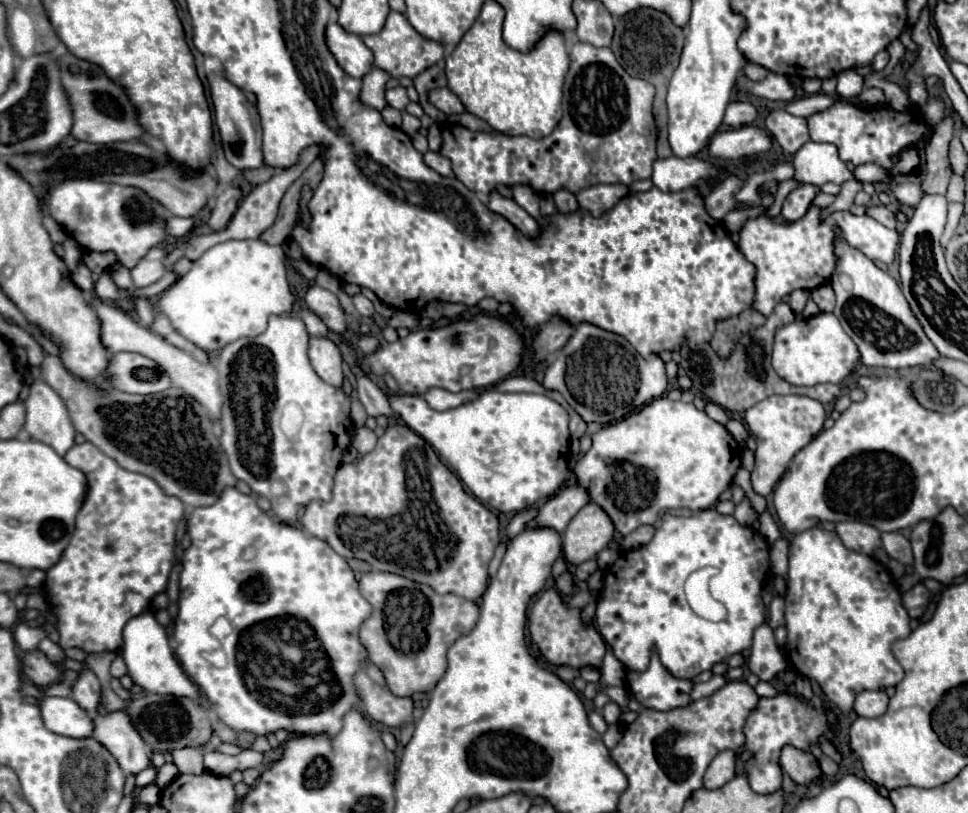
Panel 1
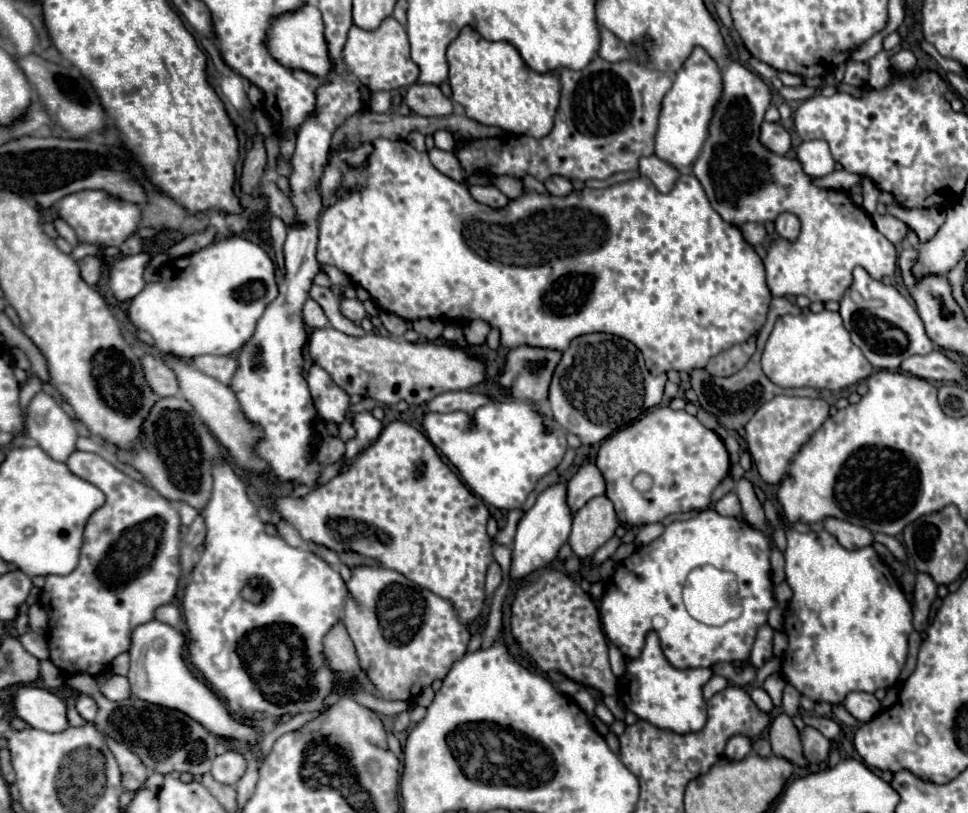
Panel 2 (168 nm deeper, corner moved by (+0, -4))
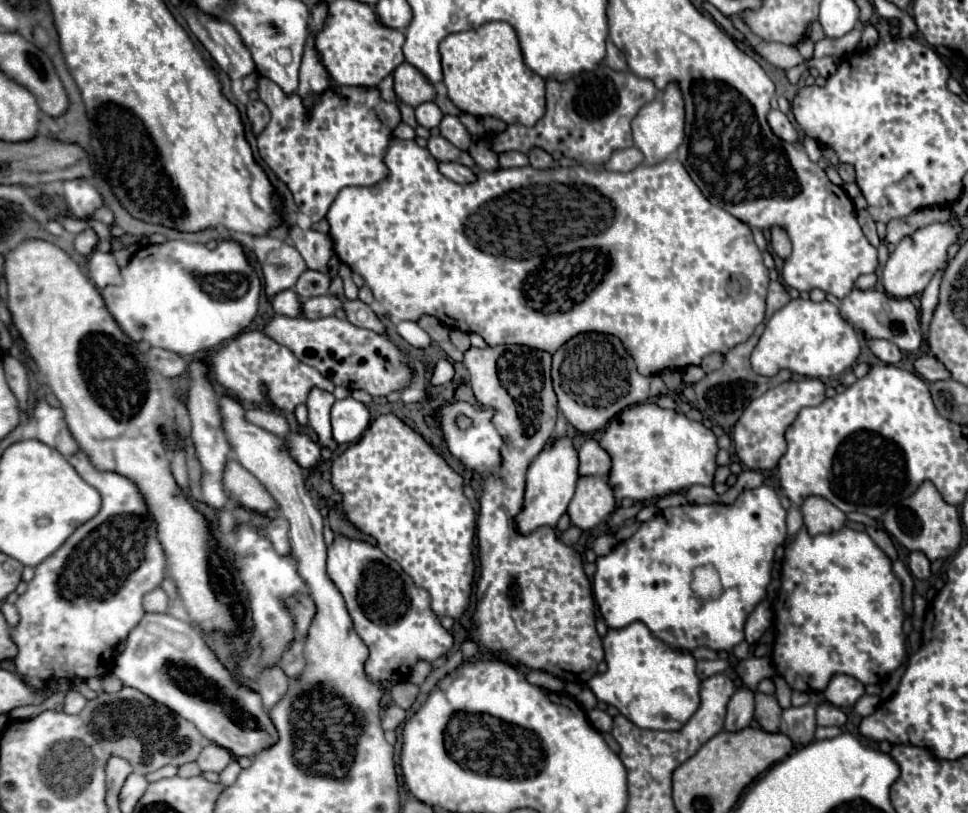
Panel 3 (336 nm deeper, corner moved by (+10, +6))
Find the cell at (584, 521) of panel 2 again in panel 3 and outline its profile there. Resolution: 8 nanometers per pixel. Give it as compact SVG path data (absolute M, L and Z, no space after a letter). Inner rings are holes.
M580 477L576 495L570 501L568 513L572 525L580 529L592 529L604 521L616 509L614 491L602 477Z

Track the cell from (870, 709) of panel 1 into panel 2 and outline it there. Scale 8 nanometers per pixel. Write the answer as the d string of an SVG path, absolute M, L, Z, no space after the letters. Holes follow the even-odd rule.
M850 693L844 699L844 707L862 723L874 719L874 715L882 709L880 701L870 693Z

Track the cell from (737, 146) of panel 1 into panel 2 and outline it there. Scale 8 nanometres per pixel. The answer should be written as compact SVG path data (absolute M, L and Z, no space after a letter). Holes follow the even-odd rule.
M762 123L760 143L764 143L764 147L776 155L784 155L790 149L790 133L778 123Z

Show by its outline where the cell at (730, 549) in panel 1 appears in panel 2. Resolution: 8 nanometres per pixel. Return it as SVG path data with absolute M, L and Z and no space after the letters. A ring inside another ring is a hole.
M704 509L696 517L686 521L670 523L664 533L654 539L652 543L638 547L634 555L626 557L618 567L608 583L604 597L600 601L600 619L606 637L622 651L624 657L636 659L640 655L640 647L644 647L644 635L648 631L656 631L662 643L662 651L666 659L676 669L696 669L696 667L712 667L714 663L734 663L746 661L750 657L752 643L756 639L756 631L766 623L768 611L776 605L772 597L772 581L770 581L770 545L768 535L750 527L744 519L738 517L722 517L714 509ZM714 565L724 571L732 571L736 575L738 591L736 599L742 605L742 613L738 619L724 623L722 627L710 627L696 619L692 619L682 603L682 587L688 573L696 567Z

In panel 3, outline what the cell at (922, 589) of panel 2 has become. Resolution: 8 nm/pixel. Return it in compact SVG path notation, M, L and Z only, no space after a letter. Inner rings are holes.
M920 551L910 553L908 565L910 565L910 571L916 579L928 579L930 577L930 561L924 553L920 553Z

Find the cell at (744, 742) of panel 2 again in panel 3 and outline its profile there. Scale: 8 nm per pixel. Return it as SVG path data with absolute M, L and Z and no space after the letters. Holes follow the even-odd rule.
M742 685L740 689L736 689L736 693L732 695L728 703L728 715L726 715L724 729L740 731L750 725L752 717L754 717L754 691Z

